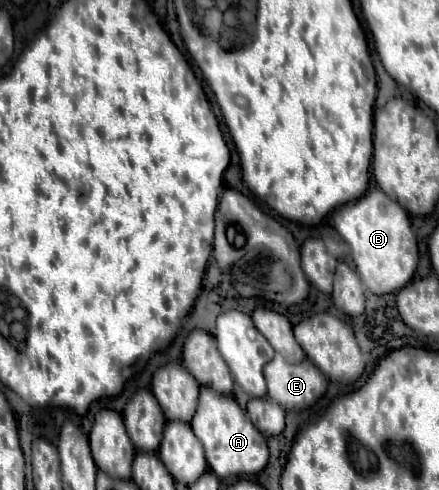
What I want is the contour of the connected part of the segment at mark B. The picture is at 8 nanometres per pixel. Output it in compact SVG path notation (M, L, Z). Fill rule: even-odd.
M370 185L364 197L338 207L332 215L332 223L340 237L350 245L356 271L372 293L386 295L398 291L414 277L418 267L418 243L412 231L410 215L380 187Z

